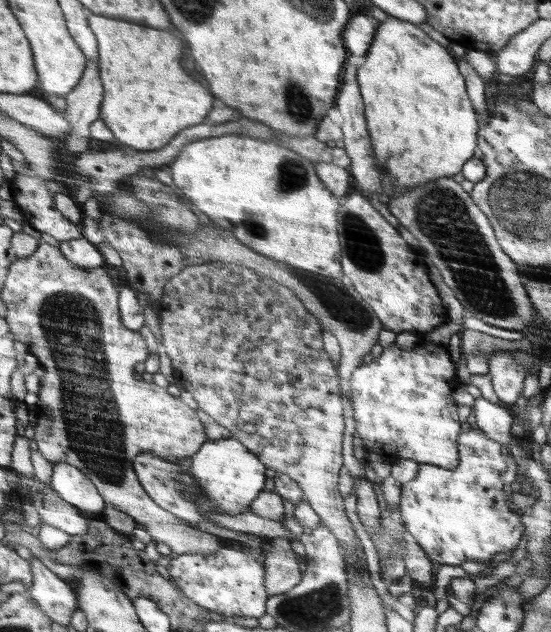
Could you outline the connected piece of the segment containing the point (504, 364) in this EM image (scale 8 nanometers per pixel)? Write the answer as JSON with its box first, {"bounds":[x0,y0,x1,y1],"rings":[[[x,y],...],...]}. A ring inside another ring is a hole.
{"bounds":[489,351,530,406],"rings":[[[497,351],[489,359],[490,381],[498,402],[511,406],[522,393],[530,363],[516,363],[508,351]]]}

